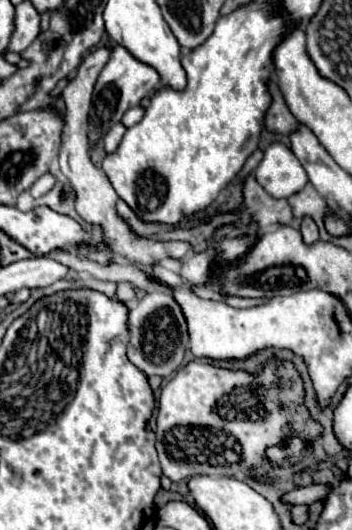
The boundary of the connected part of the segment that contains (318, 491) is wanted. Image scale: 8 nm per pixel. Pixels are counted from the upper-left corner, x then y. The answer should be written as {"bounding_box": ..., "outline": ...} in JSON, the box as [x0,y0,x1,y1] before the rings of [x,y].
{"bounding_box":[283,485,333,505],"outline":[[[315,485],[315,487],[305,487],[305,489],[297,489],[297,491],[291,491],[287,495],[283,495],[283,501],[285,503],[295,503],[295,505],[309,505],[317,499],[325,499],[329,489],[333,485]]]}

